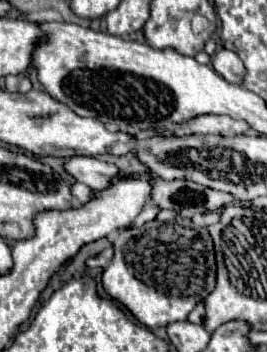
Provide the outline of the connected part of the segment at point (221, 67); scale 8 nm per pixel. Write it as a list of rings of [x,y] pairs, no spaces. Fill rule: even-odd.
[[[225,48],[219,50],[213,56],[213,68],[215,68],[217,74],[221,74],[231,84],[241,84],[243,82],[245,66],[243,66],[241,58],[231,50],[225,50]]]

